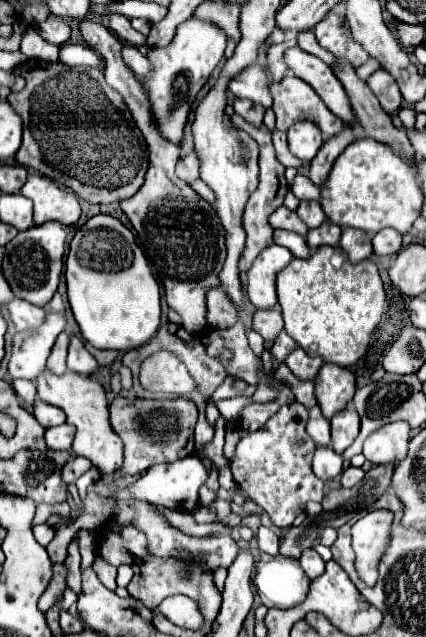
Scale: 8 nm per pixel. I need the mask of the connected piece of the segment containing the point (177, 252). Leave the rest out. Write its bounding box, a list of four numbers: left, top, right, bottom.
[79,19,225,333]

